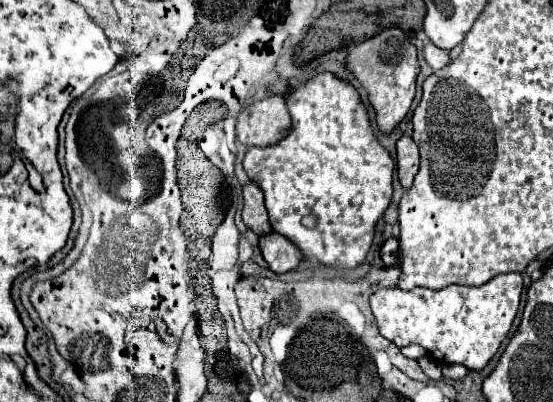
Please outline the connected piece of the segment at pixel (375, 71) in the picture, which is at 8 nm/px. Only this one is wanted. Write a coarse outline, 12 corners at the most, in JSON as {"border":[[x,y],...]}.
{"border":[[398,26],[356,44],[346,64],[366,88],[378,128],[408,114],[420,72]]}

